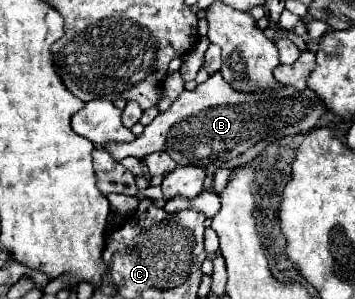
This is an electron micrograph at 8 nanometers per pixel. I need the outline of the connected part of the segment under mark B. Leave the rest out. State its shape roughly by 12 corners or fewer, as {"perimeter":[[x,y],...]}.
{"perimeter":[[213,73],[183,91],[115,161],[165,151],[219,167],[257,141],[305,135],[313,89],[237,91]]}

